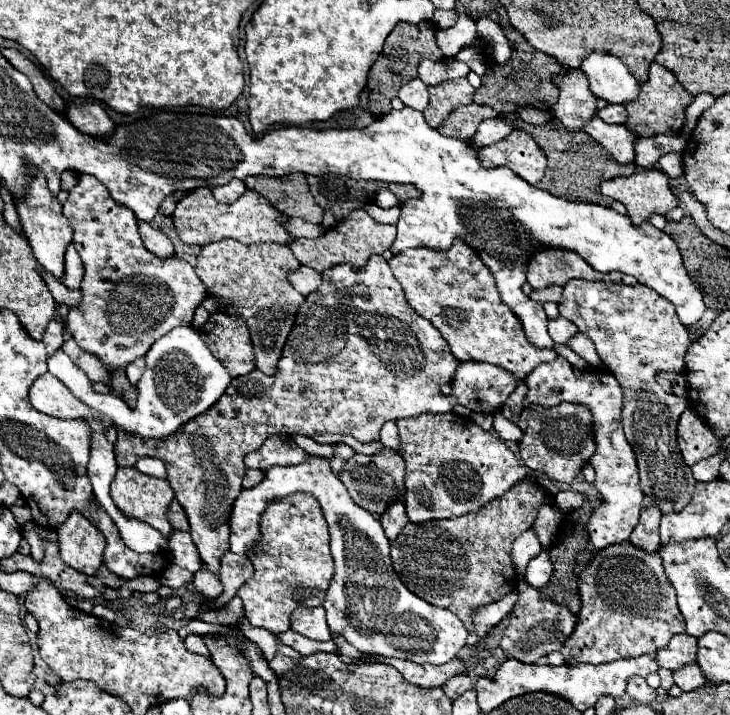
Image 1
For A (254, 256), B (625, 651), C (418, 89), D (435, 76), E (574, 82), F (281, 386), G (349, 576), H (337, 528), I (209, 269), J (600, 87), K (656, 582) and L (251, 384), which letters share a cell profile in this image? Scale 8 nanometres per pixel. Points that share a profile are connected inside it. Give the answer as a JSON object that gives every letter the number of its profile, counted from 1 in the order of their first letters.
{"A":1,"B":2,"C":3,"D":4,"E":5,"F":6,"G":7,"H":7,"I":1,"J":8,"K":2,"L":6}

